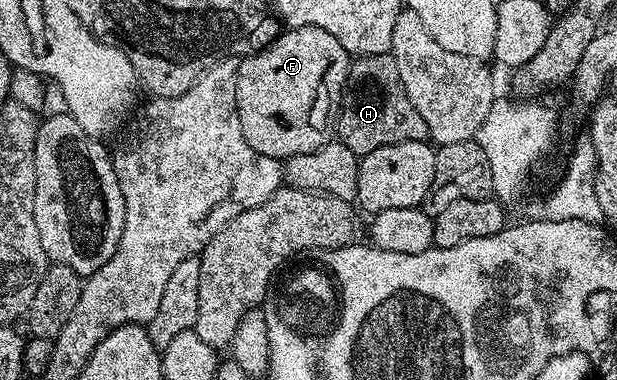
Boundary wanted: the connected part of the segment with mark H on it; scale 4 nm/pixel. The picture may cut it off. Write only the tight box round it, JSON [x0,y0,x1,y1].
[334,53,429,156]

